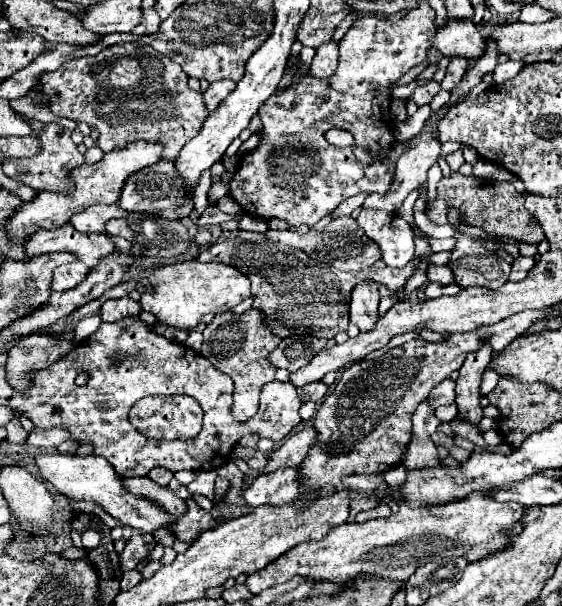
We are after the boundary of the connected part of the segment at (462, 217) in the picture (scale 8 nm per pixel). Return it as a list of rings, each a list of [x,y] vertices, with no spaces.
[[[452,172],[438,182],[436,200],[428,202],[426,216],[436,224],[448,224],[448,208],[458,210],[458,220],[468,226],[480,226],[490,236],[506,236],[510,240],[520,240],[526,244],[538,244],[544,238],[540,228],[530,228],[532,214],[528,214],[524,206],[524,198],[514,190],[508,182],[494,182],[476,176],[462,176],[460,172]]]

